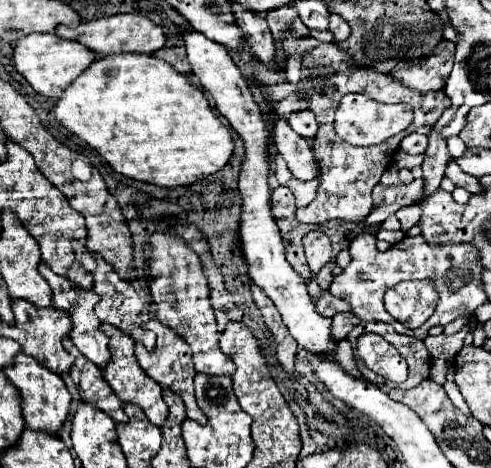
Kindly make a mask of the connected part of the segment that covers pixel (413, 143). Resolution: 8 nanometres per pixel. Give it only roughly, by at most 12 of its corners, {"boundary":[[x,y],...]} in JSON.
{"boundary":[[408,134],[400,150],[408,154],[424,154],[428,146],[426,134]]}

